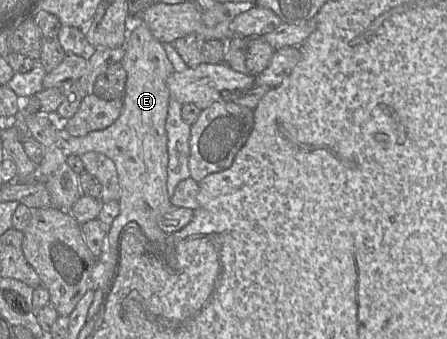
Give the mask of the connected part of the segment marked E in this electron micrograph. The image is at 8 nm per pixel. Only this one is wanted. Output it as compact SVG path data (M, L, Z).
M132 19L132 22L121 61L127 73L127 82L120 116L109 127L79 137L71 135L64 127L64 122L57 123L57 137L67 156L97 152L113 160L116 165L121 188L120 213L104 239L99 256L99 260L104 264L104 274L96 280L92 288L94 292L101 288L103 299L117 269L121 229L129 222L136 222L148 241L161 243L168 234L159 228L158 220L173 206L167 192L169 157L165 124L170 100L167 79L175 70L163 43L152 35L142 21Z

